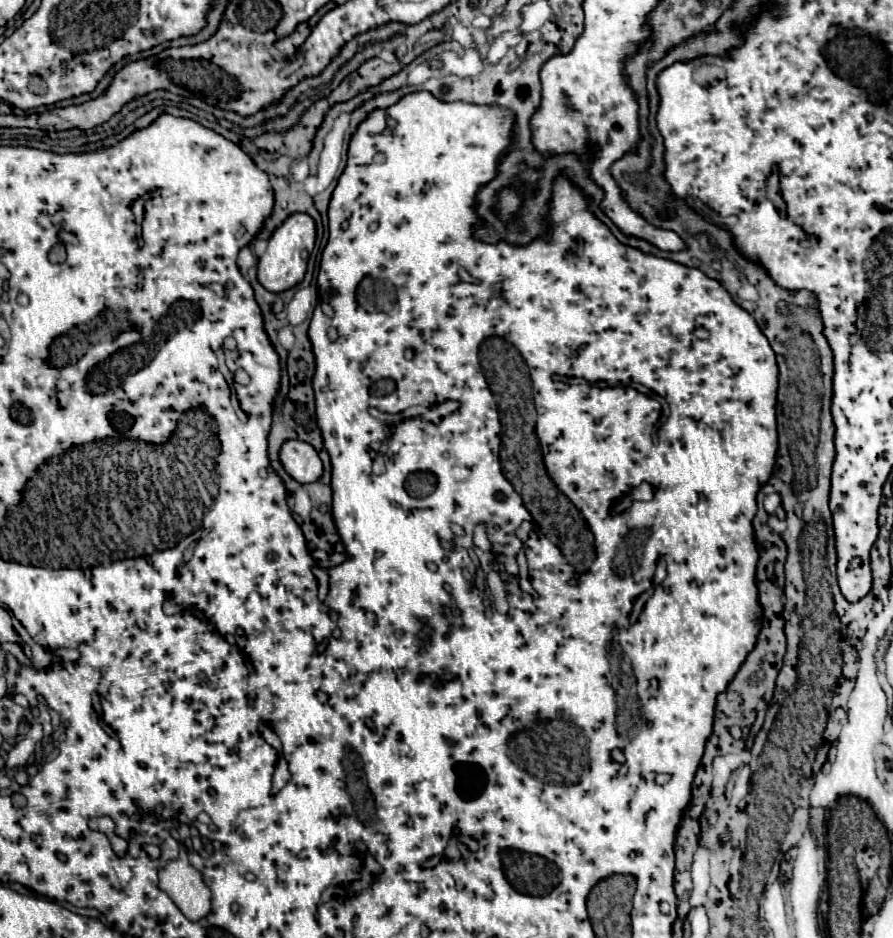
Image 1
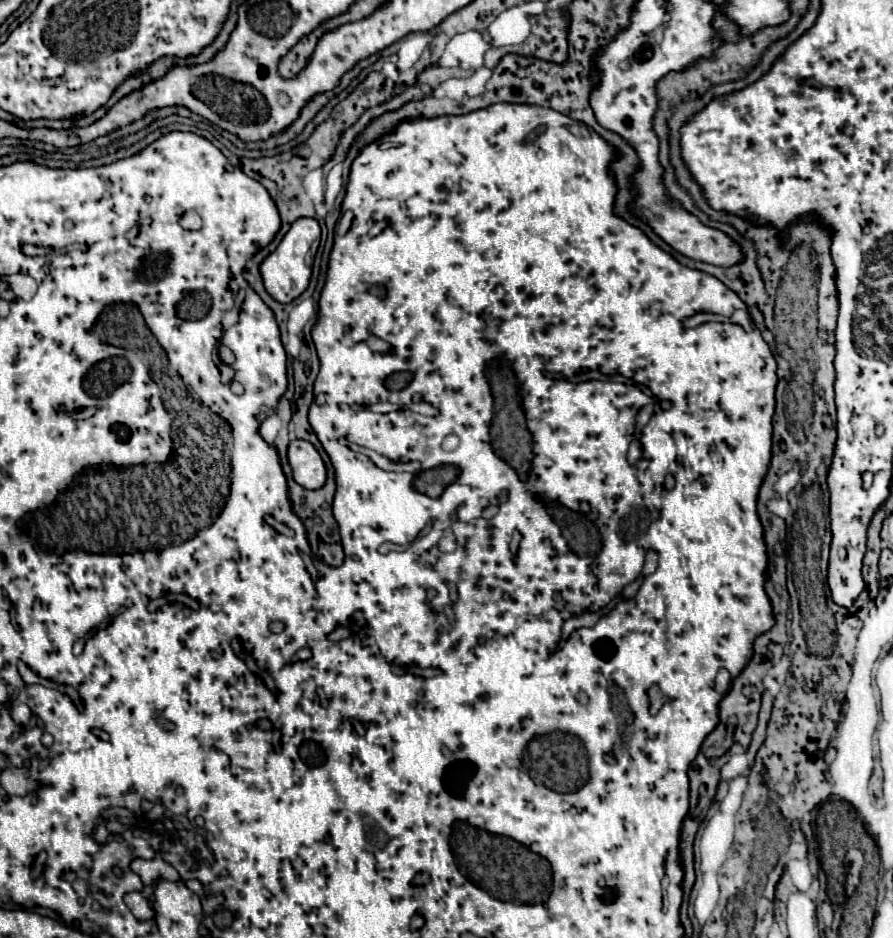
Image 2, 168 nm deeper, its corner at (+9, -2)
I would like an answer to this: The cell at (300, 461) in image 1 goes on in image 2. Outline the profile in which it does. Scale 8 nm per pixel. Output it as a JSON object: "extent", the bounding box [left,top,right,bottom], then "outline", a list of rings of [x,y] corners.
{"extent":[288,440,326,490],"outline":[[[292,440],[288,446],[288,460],[294,472],[294,480],[308,488],[318,490],[326,484],[326,464],[320,452],[306,440]]]}

